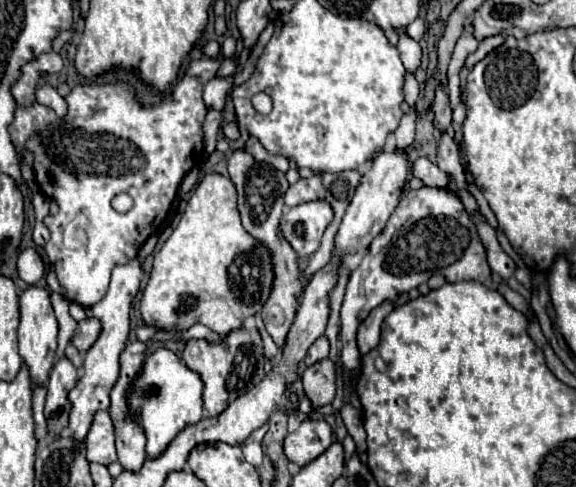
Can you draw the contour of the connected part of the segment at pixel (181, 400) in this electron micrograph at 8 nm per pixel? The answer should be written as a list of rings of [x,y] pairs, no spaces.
[[[158,349],[146,357],[142,373],[134,381],[128,403],[130,411],[142,421],[146,433],[146,453],[148,457],[158,457],[168,443],[182,431],[188,423],[202,419],[202,389],[204,383],[196,371],[186,367],[174,351]]]

